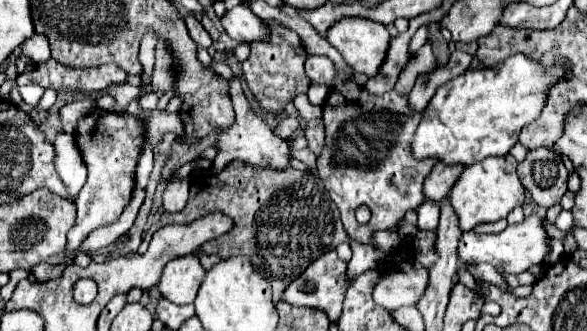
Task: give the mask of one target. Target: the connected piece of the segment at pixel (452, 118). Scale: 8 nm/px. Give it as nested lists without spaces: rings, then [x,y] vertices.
[[[524,54],[510,56],[496,68],[472,68],[442,84],[422,114],[422,122],[412,138],[416,160],[436,158],[448,166],[474,164],[488,156],[506,156],[518,142],[524,124],[534,122],[546,102],[546,88],[562,80],[568,68],[554,66],[548,72]]]

